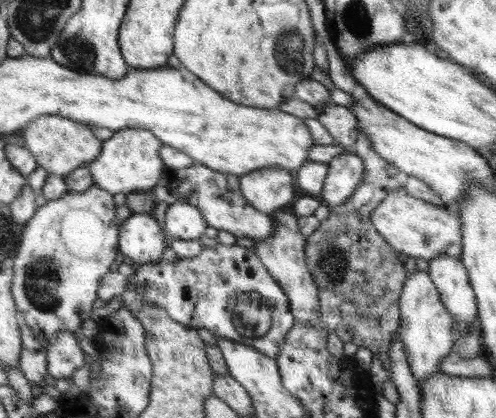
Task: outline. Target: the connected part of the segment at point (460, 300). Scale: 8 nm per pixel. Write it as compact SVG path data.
M440 255L428 261L429 276L440 292L440 300L455 321L472 323L477 317L477 300L469 275L458 257Z

